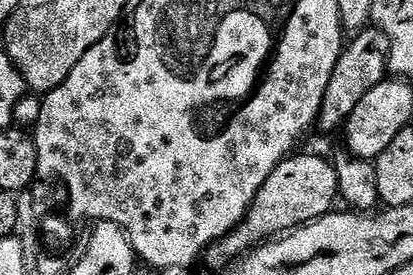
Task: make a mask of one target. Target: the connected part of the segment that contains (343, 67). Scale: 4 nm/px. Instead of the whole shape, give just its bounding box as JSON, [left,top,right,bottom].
[317,26,389,132]

